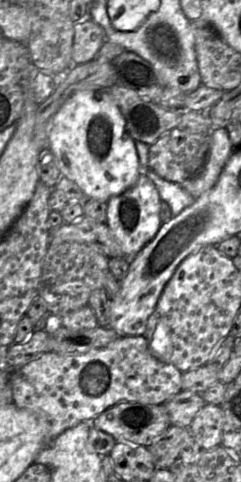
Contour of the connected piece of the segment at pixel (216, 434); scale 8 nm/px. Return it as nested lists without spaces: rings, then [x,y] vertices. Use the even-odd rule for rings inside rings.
[[[205,404],[192,421],[189,430],[202,450],[222,444],[224,413],[220,405]]]

